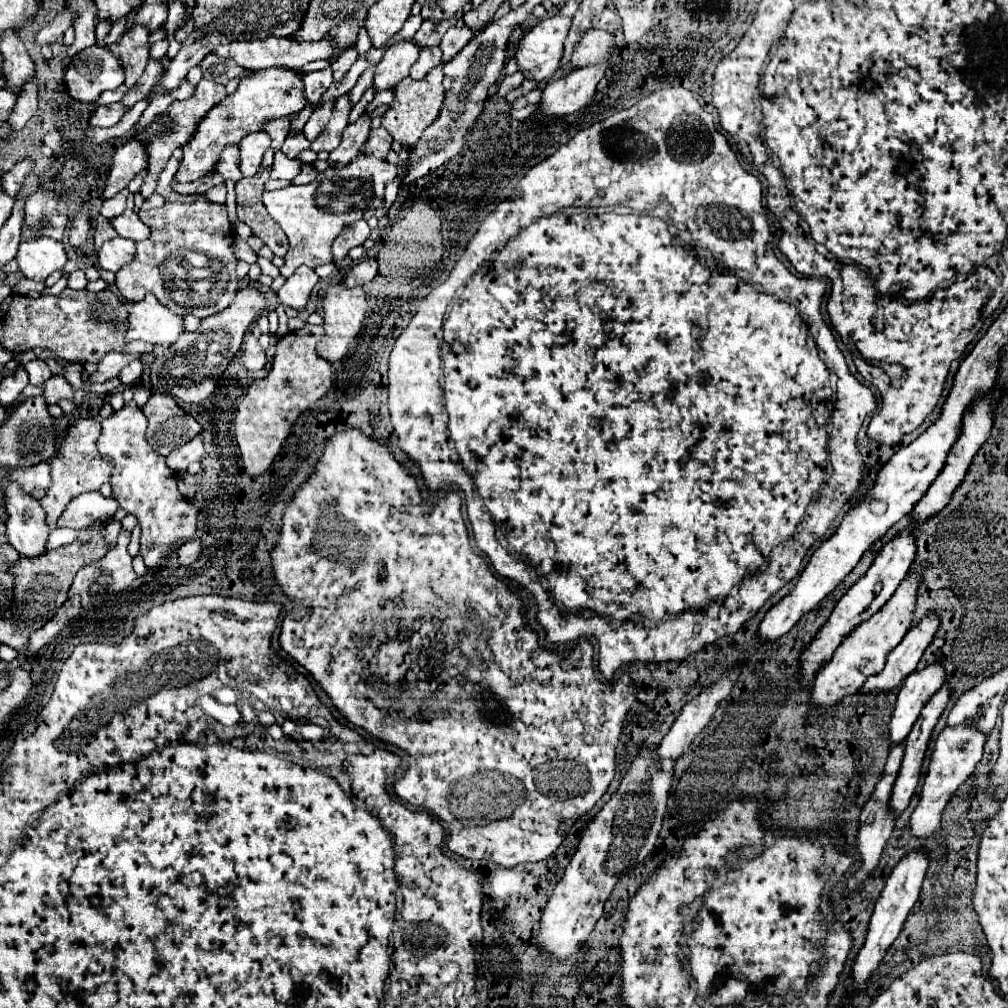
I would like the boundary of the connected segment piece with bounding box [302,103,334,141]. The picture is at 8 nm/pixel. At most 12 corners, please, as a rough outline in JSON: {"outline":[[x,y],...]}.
{"outline":[[326,103],[310,117],[302,131],[314,141],[330,119],[332,105]]}

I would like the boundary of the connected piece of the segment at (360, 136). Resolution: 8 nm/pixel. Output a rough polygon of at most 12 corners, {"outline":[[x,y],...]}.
{"outline":[[364,113],[346,127],[330,167],[342,167],[360,153],[372,119]]}

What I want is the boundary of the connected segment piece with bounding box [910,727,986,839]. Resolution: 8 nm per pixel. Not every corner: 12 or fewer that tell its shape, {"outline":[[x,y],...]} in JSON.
{"outline":[[946,727],[930,755],[910,833],[926,839],[982,759],[986,735]]}

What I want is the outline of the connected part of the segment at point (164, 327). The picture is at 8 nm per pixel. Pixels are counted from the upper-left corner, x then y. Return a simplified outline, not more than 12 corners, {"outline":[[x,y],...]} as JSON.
{"outline":[[154,295],[128,311],[126,341],[170,347],[184,333],[184,317]]}

